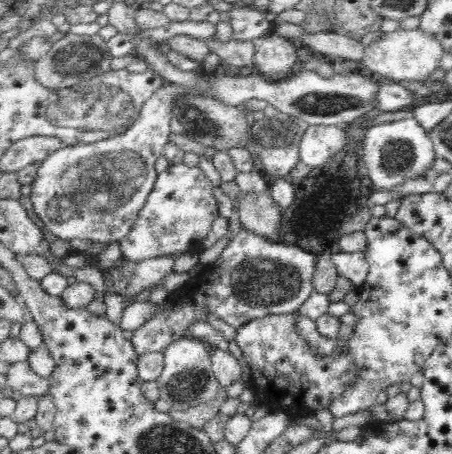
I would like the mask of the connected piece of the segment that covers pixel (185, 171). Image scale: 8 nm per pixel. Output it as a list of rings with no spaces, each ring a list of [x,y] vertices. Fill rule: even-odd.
[[[170,165],[167,170],[156,174],[139,218],[132,225],[131,232],[119,240],[122,259],[139,263],[163,256],[177,258],[187,252],[199,254],[203,250],[202,241],[219,216],[218,202],[205,173],[198,166]]]

